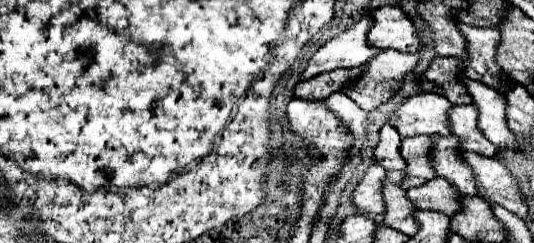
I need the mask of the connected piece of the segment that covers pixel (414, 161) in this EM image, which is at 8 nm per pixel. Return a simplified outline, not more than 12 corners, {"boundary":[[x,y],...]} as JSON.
{"boundary":[[429,136],[401,140],[405,188],[435,178]]}

